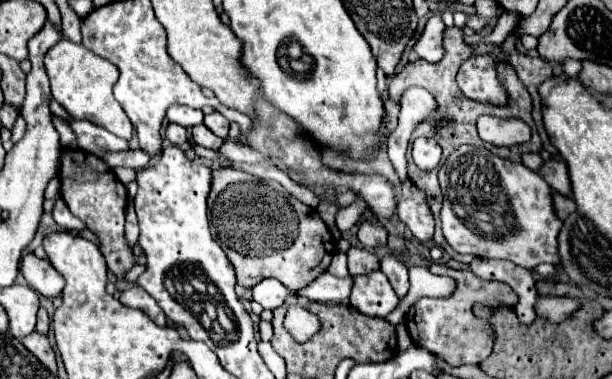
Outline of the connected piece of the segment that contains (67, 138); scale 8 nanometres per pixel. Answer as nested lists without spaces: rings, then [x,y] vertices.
[[[53,115],[53,123],[59,132],[61,145],[70,149],[78,149],[76,136],[69,125],[55,115]]]

